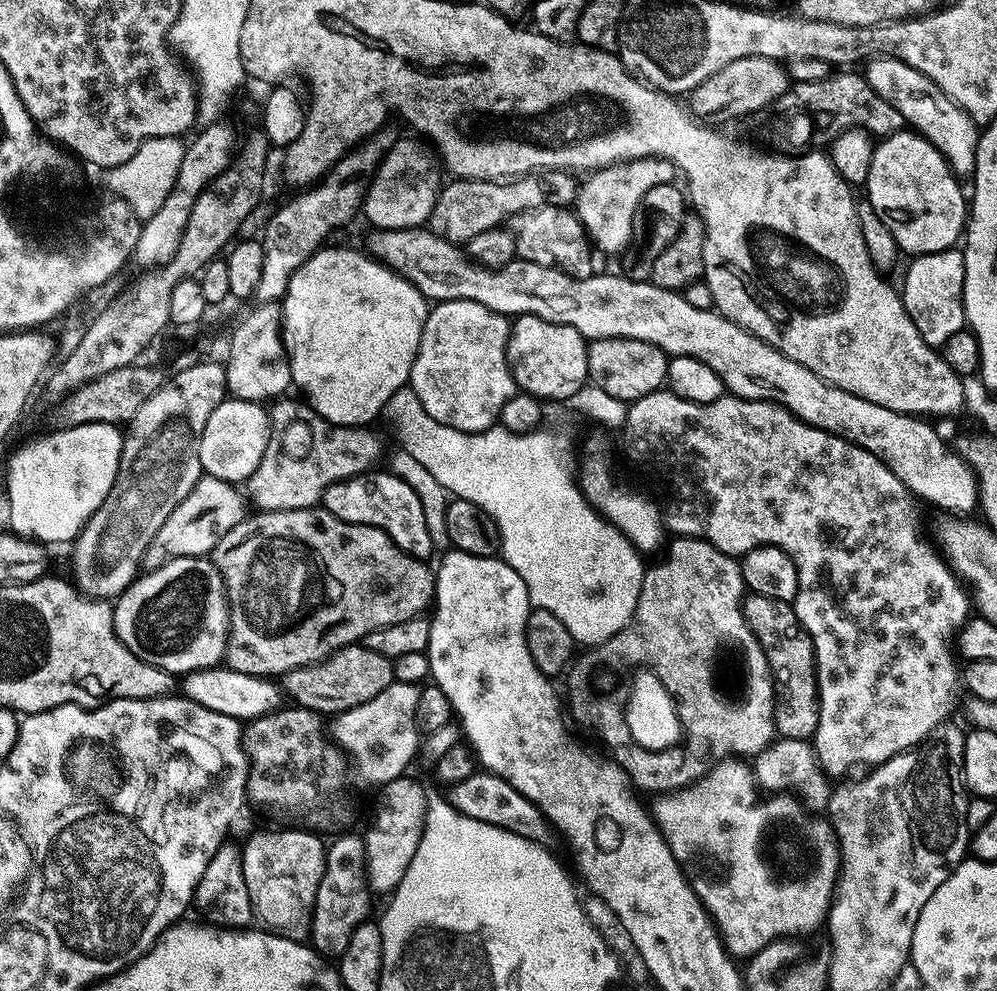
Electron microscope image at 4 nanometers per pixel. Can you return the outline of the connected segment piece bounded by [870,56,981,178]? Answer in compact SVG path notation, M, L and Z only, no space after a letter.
M881 56L871 61L870 67L872 89L902 114L905 125L916 135L925 136L938 150L938 154L942 154L957 177L971 177L976 170L976 147L980 141L981 129L972 121L970 114L959 108L941 88L934 86L926 74L906 66L906 62Z

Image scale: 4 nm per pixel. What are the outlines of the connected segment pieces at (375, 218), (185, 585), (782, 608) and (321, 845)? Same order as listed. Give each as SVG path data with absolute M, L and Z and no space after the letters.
M400 138L385 154L384 160L367 185L362 216L372 223L373 229L419 228L429 223L436 199L440 197L442 179L440 180L439 174L436 173L437 157L435 155L432 157L419 144L421 141L416 140Z
M174 556L165 559L163 562L165 564L158 565L153 572L146 573L147 571L145 571L143 574L137 575L131 586L121 596L115 597L112 617L114 618L114 626L116 627L118 638L131 652L138 654L138 658L142 658L142 662L150 662L150 666L161 668L173 674L183 674L194 670L202 670L203 668L217 667L223 661L224 646L228 643L228 595L224 592L224 583L220 577L220 571L218 571L211 559L203 556Z
M745 595L744 617L772 667L772 676L784 701L773 710L776 728L785 740L815 737L820 717L820 695L816 692L816 655L810 634L798 622L798 614L786 600Z
M291 826L285 827L284 832L256 832L248 841L243 841L240 857L242 858L242 874L246 878L246 890L250 890L250 902L252 903L252 915L257 921L261 920L263 927L267 931L275 932L277 936L285 936L287 940L307 941L312 934L312 911L316 905L316 895L318 894L318 886L322 882L322 874L324 873L324 854L326 844L317 833L305 832L299 828Z

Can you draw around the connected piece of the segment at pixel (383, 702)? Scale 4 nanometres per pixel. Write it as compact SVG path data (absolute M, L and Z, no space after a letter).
M393 682L370 702L354 706L348 712L339 713L330 724L333 739L360 770L360 776L375 786L388 784L409 771L408 763L415 758L422 744L422 732L416 722L420 688L414 684Z

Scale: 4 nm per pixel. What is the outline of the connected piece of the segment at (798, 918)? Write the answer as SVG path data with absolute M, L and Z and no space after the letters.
M729 758L726 760L721 760L719 764L714 765L709 772L704 773L703 776L699 777L695 782L681 787L678 791L681 792L668 792L665 796L660 796L657 798L653 804L650 804L650 815L653 820L656 822L657 830L662 834L662 838L666 842L666 846L670 846L670 850L674 854L674 858L680 864L680 869L684 871L684 876L688 880L688 885L694 890L694 894L700 899L700 905L704 907L705 911L708 912L708 915L712 918L716 925L716 931L720 934L720 939L724 941L724 947L728 951L729 957L737 958L736 956L744 956L743 958L750 958L755 954L755 952L761 952L765 946L768 944L774 943L776 940L782 940L785 938L804 938L804 935L807 932L812 932L816 927L823 925L828 918L828 910L832 906L833 899L836 894L836 885L840 878L840 868L841 868L841 856L840 856L840 842L836 838L836 831L832 828L832 821L825 818L823 815L817 814L815 811L809 810L801 801L796 801L797 797L792 794L768 794L765 800L763 800L760 795L762 795L761 789L756 783L756 777L754 775L753 769L748 768L743 759L740 758Z

